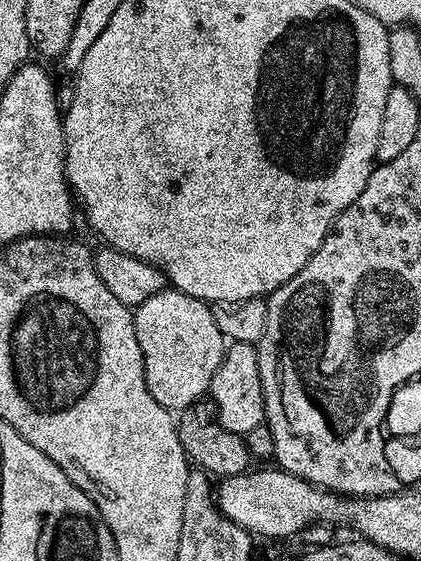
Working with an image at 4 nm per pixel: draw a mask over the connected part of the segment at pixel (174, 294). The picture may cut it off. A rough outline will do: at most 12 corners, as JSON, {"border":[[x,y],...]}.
{"border":[[164,287],[133,310],[146,386],[205,398],[228,344],[207,302]]}

